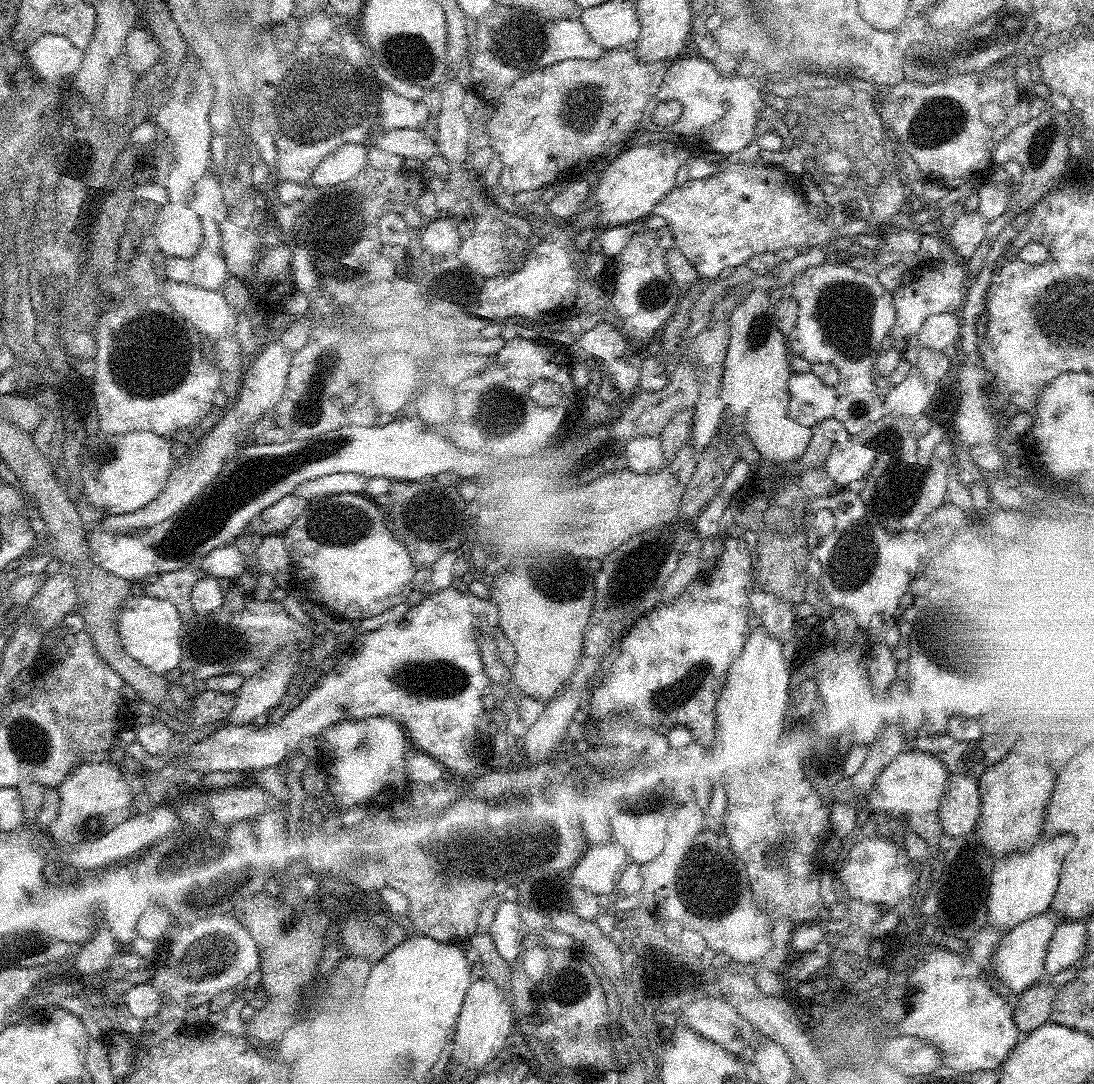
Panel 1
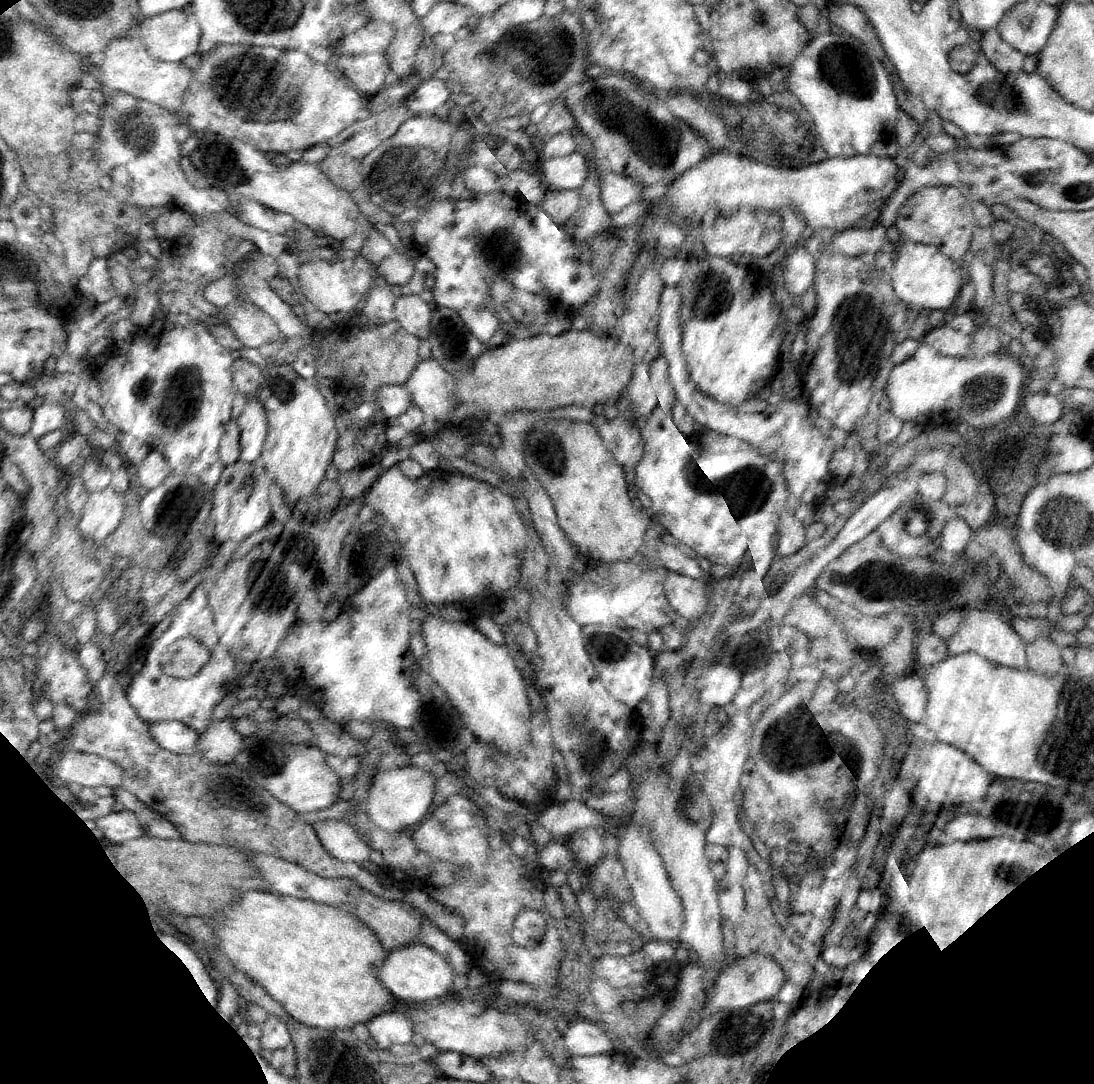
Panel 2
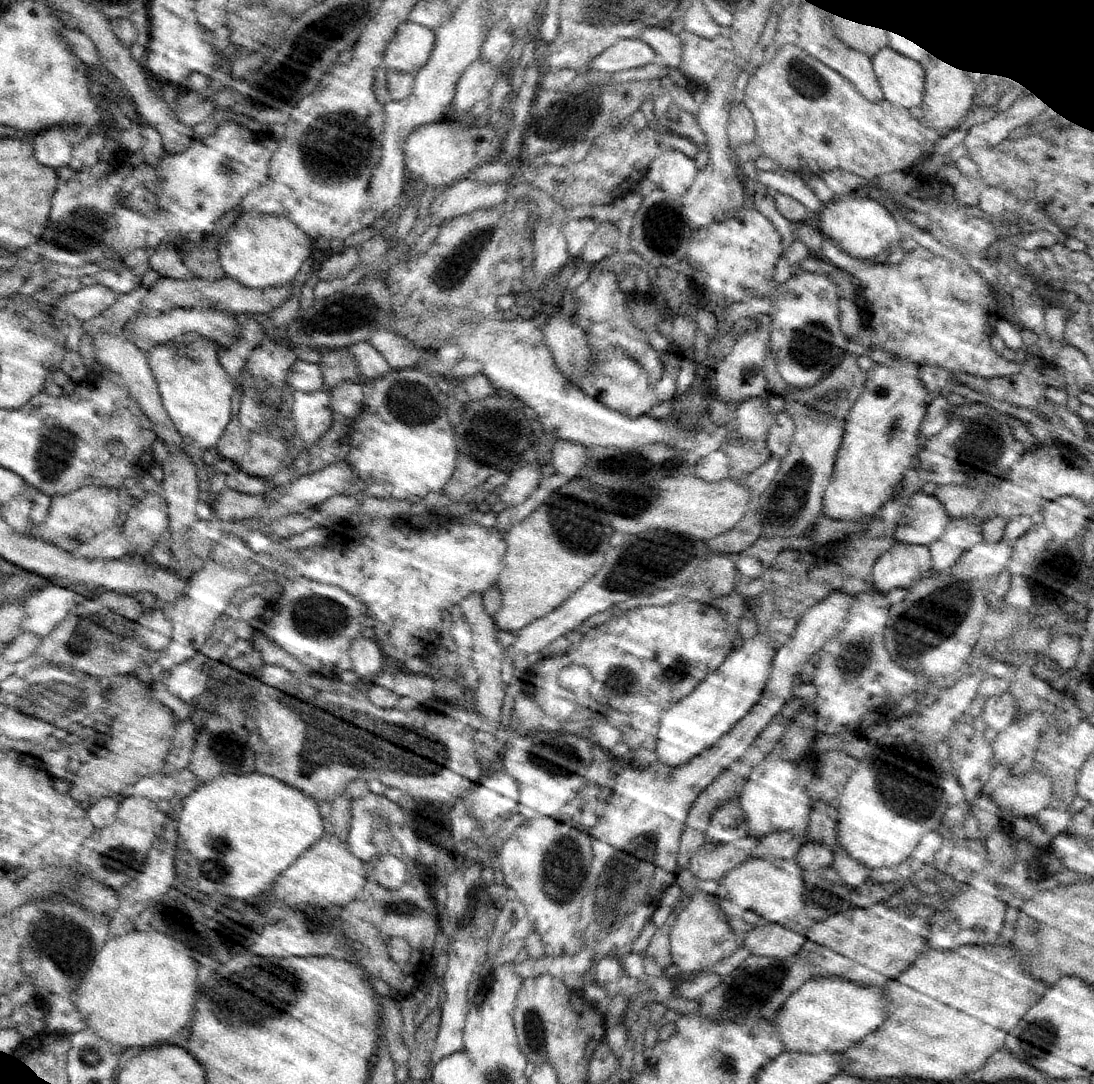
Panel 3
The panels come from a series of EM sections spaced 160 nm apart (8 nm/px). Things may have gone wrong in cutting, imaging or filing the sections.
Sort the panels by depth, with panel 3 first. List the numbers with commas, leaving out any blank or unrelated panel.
3, 1, 2

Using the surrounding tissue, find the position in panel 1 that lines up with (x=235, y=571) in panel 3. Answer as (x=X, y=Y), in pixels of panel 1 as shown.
(x=267, y=754)

